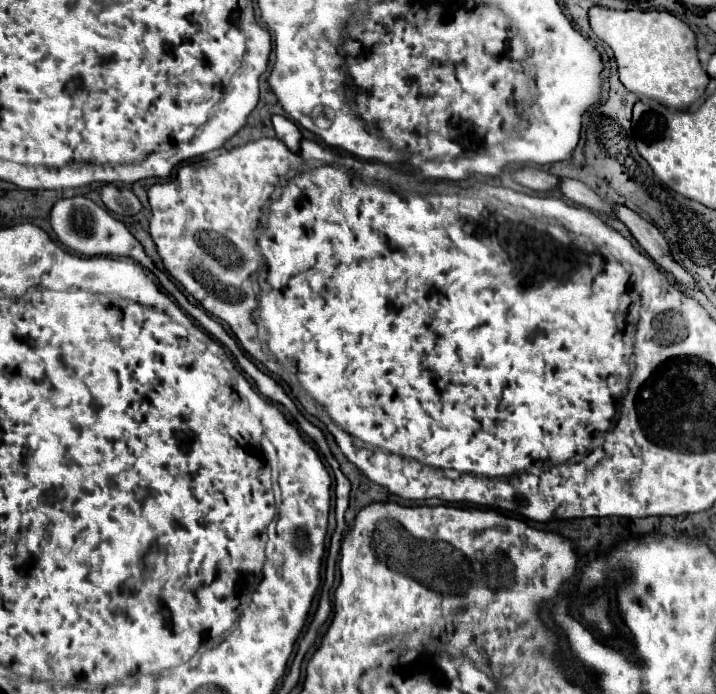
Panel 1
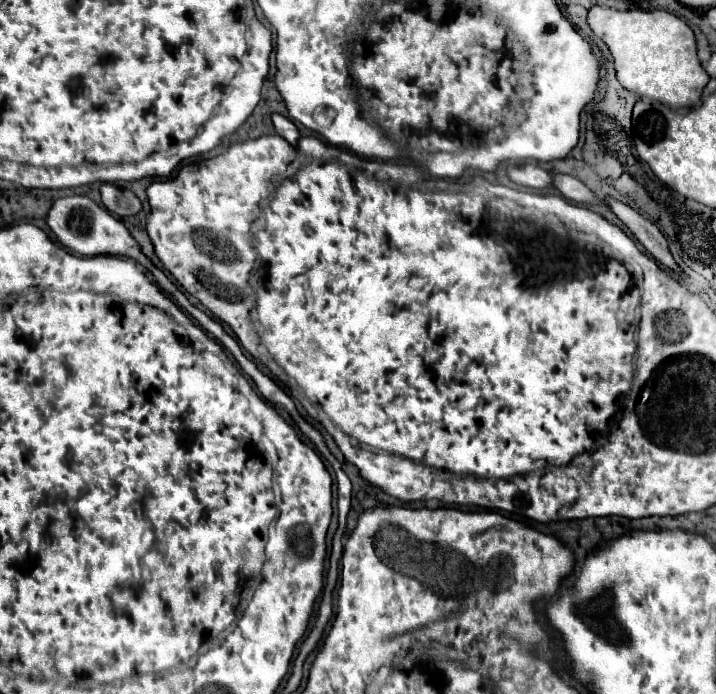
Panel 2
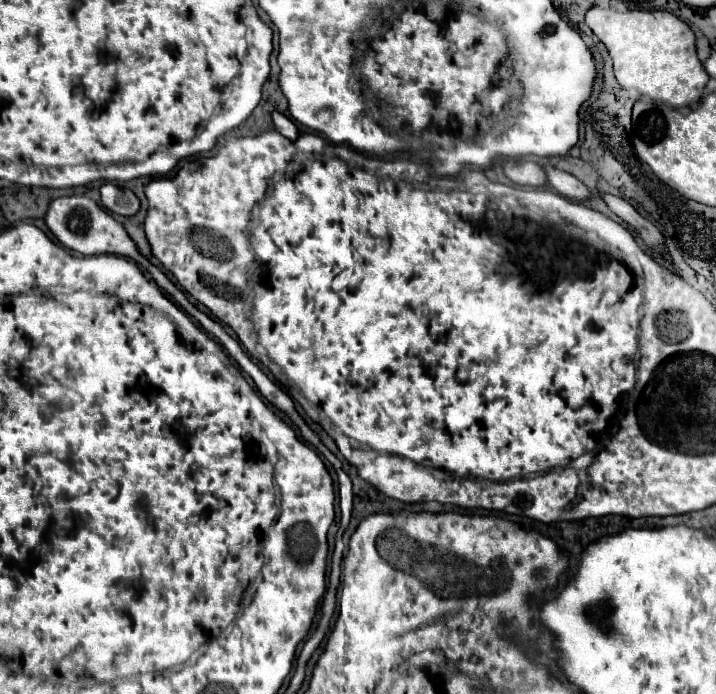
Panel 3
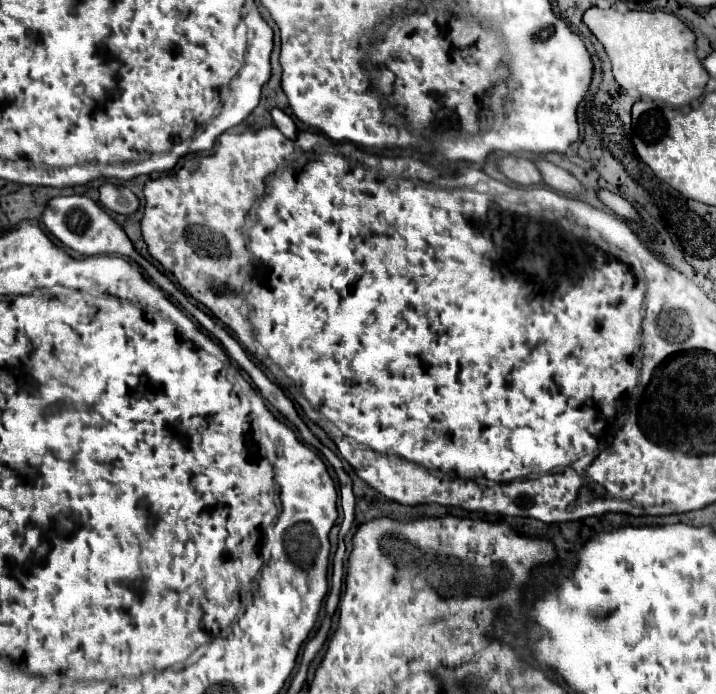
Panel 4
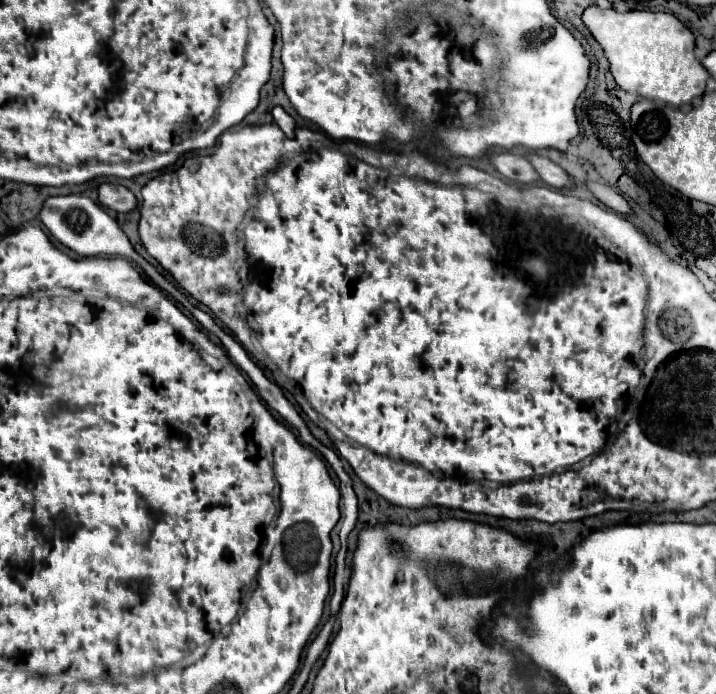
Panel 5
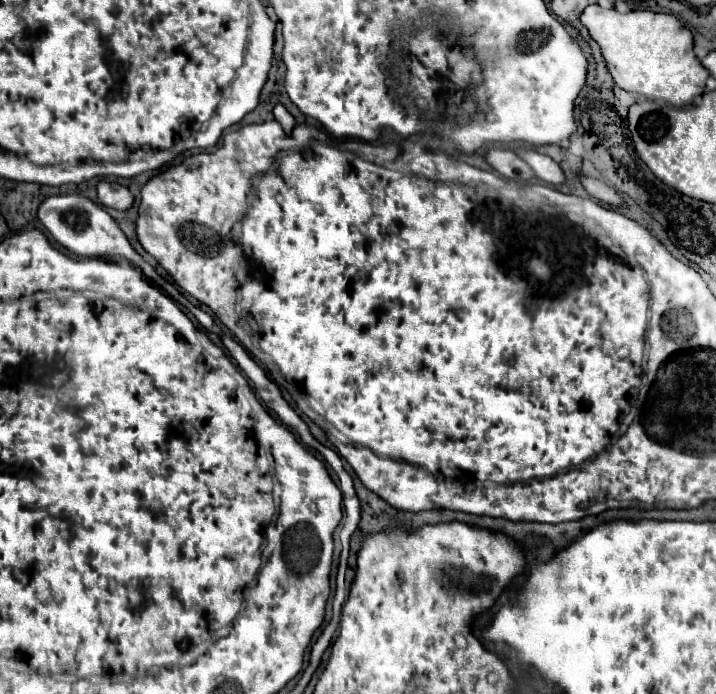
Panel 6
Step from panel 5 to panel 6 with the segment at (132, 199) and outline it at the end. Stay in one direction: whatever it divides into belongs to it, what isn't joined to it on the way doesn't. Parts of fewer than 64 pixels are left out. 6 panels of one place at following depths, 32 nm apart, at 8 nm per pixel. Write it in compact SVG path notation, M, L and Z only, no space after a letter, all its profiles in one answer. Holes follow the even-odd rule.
M106 180L98 182L96 194L102 206L114 208L114 210L128 210L134 202L134 196L130 194L130 190L116 182L106 182Z

